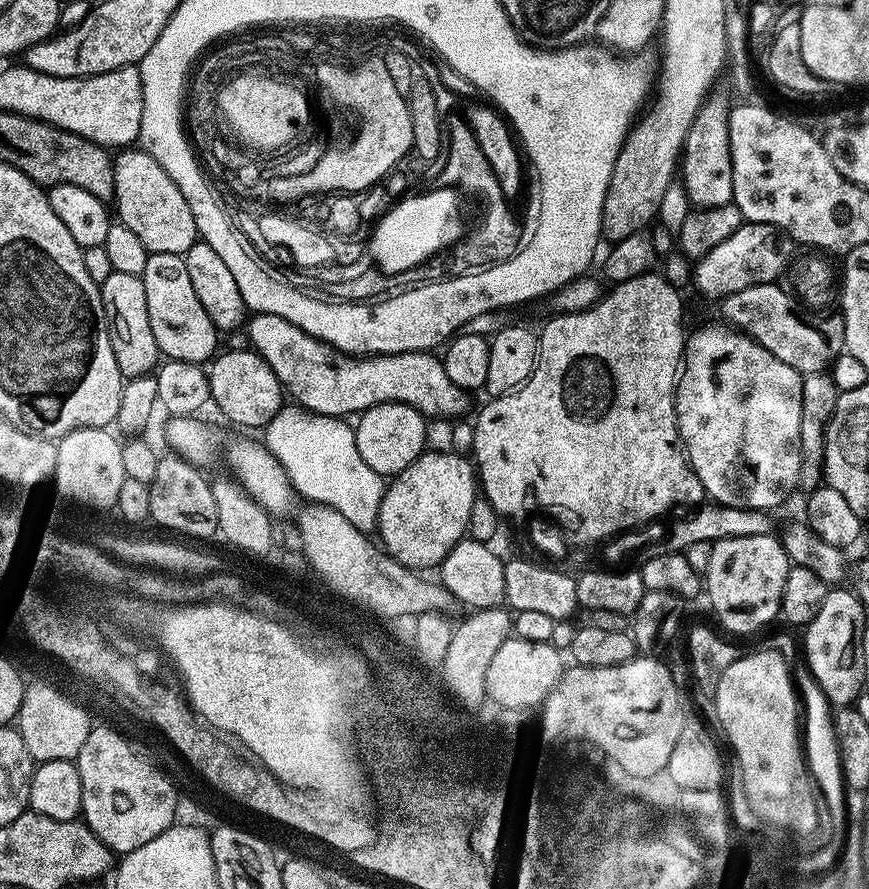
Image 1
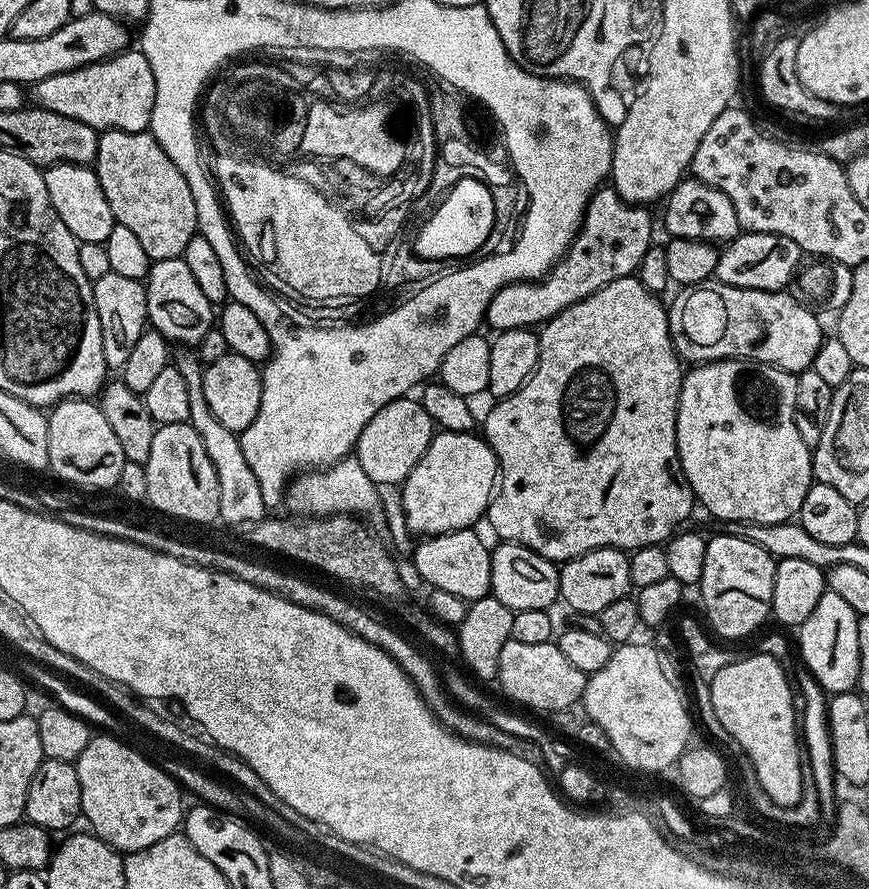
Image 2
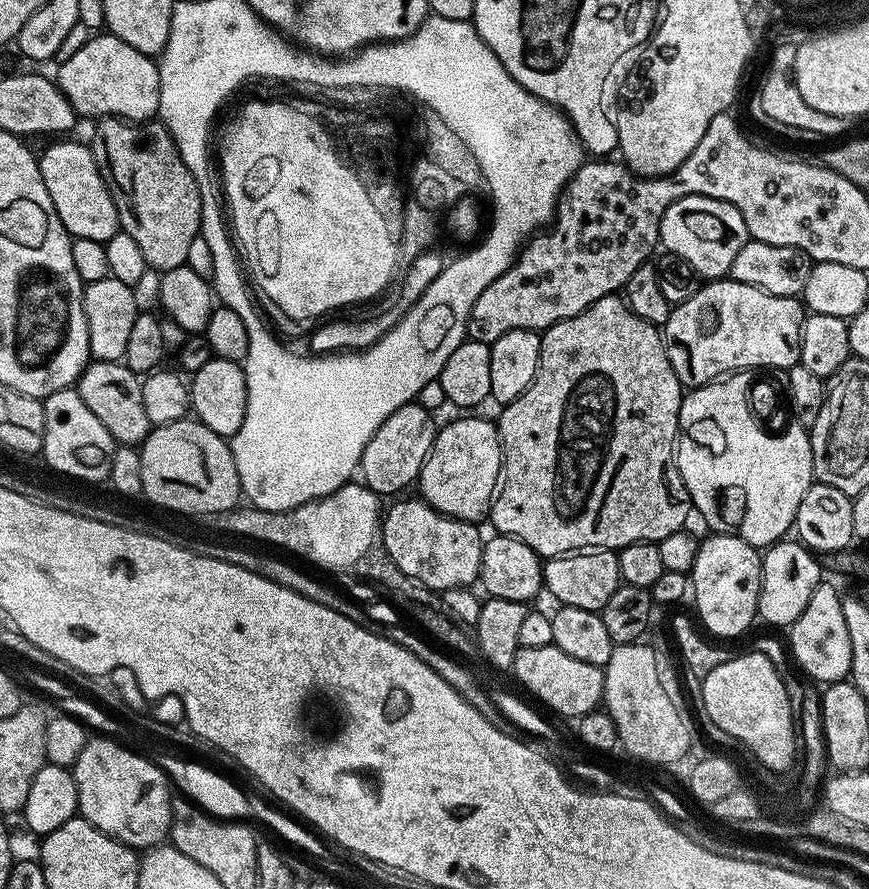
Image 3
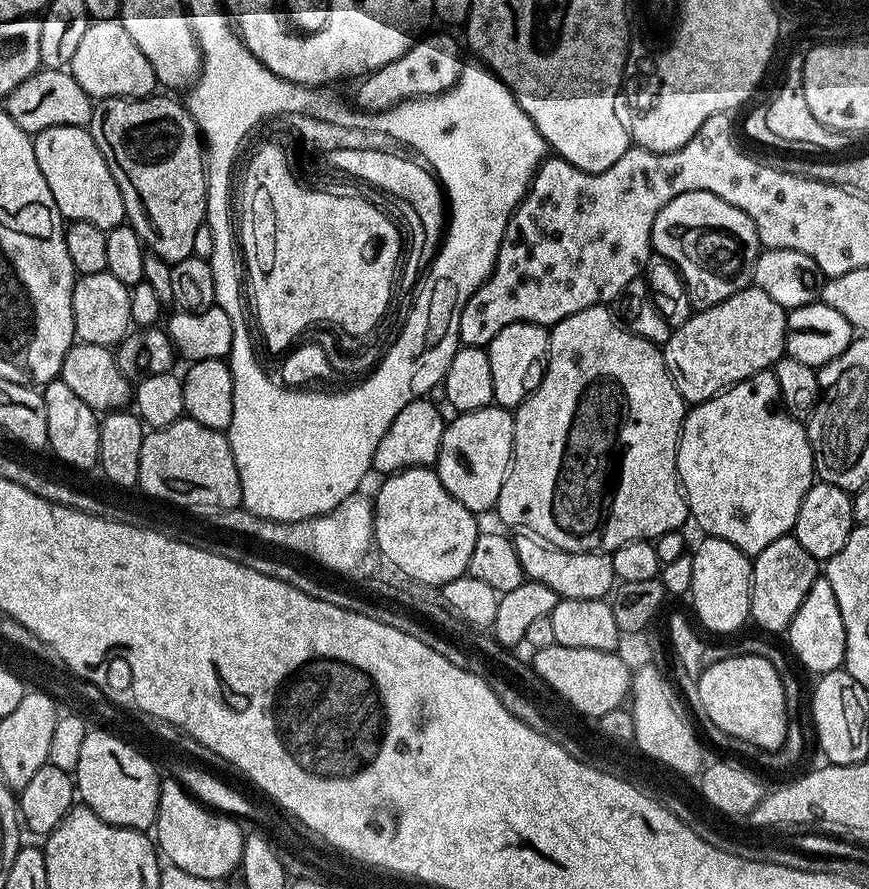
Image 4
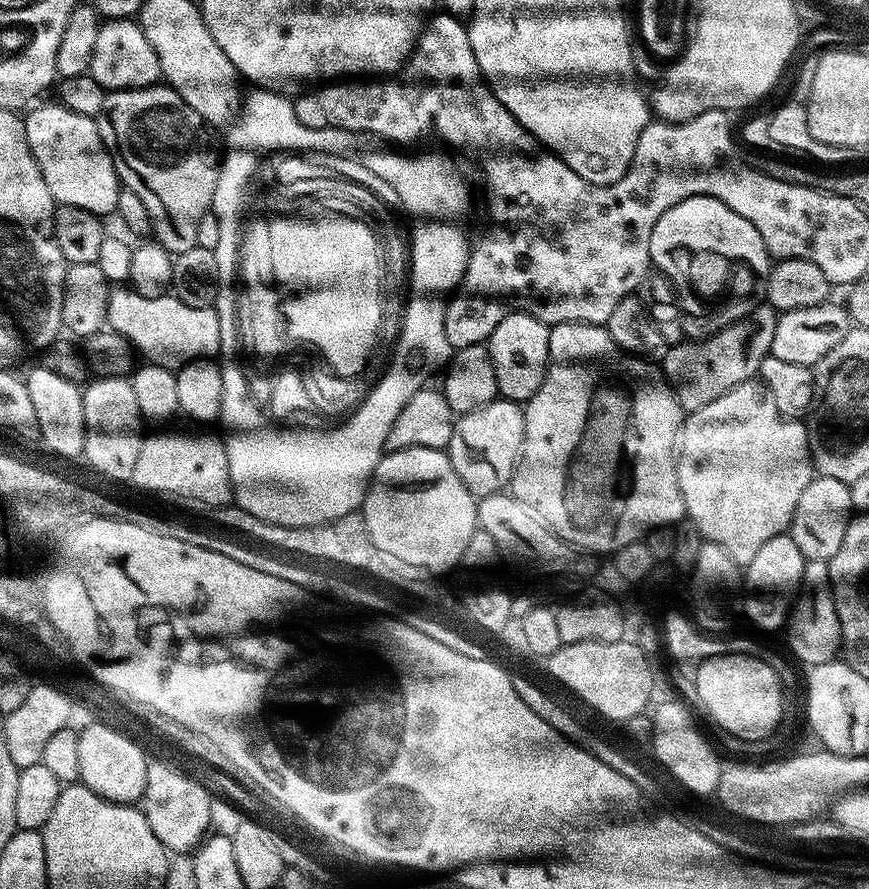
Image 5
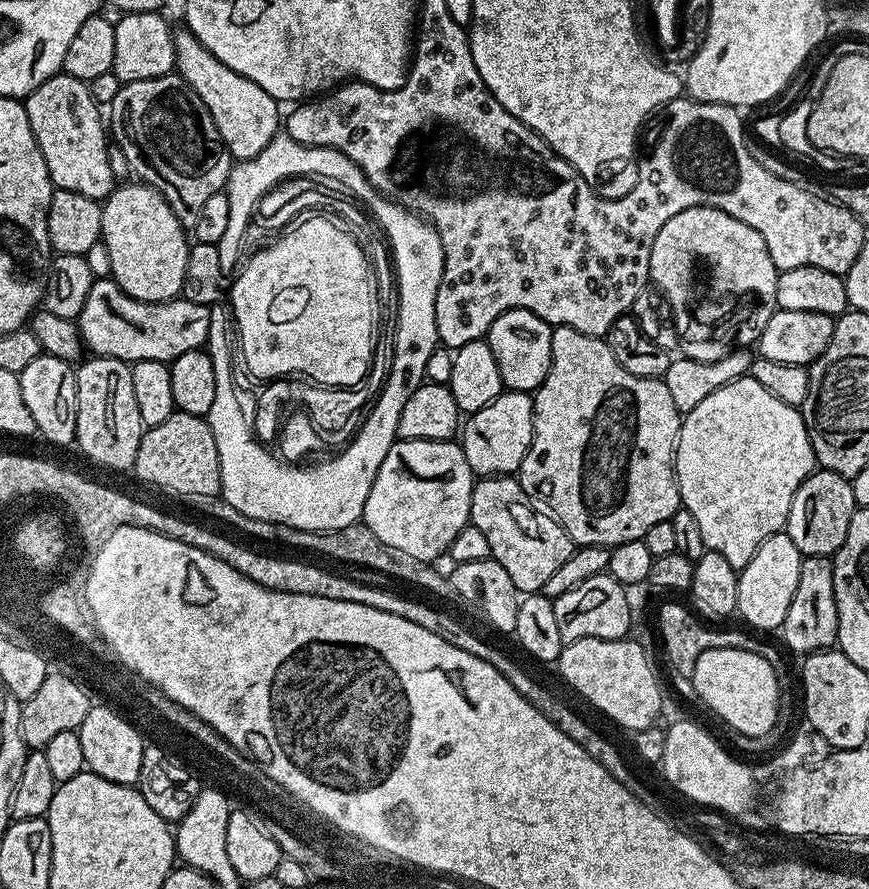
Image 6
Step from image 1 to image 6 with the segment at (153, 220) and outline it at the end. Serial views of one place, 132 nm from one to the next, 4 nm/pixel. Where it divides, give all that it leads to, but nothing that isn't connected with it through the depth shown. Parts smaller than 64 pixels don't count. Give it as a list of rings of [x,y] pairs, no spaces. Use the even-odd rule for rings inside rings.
[[[173,74],[121,84],[110,106],[110,112],[111,139],[118,146],[122,146],[122,154],[126,154],[126,162],[130,166],[132,176],[139,183],[156,188],[158,194],[166,198],[170,210],[174,210],[178,222],[186,230],[195,229],[202,206],[213,194],[225,191],[234,163],[228,153],[228,147],[218,134],[218,126],[214,126],[214,118],[210,118],[210,110],[206,110],[206,102],[202,102],[202,98],[194,94],[194,90],[179,74]]]

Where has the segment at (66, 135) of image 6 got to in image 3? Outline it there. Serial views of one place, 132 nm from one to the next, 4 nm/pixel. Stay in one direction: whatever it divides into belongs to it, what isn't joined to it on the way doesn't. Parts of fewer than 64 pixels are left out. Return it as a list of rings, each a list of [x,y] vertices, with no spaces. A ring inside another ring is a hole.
[[[72,138],[57,139],[60,140],[57,144],[39,153],[42,182],[46,182],[46,190],[50,190],[50,202],[54,202],[54,210],[58,210],[58,218],[62,218],[62,226],[66,226],[69,236],[106,242],[121,231],[114,198],[98,170],[91,147],[87,143],[79,144],[76,140],[68,139]]]

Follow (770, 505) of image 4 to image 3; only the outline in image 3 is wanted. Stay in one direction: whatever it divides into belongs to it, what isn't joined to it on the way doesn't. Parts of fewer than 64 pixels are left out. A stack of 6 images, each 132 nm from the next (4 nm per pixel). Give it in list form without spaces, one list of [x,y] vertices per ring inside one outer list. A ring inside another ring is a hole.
[[[744,372],[732,374],[732,384],[721,378],[693,388],[680,401],[680,430],[674,449],[682,482],[692,499],[693,509],[709,524],[713,533],[737,536],[763,550],[783,540],[793,531],[798,506],[814,482],[812,475],[812,438],[810,432],[788,432],[784,440],[768,440],[756,432],[744,408]]]

